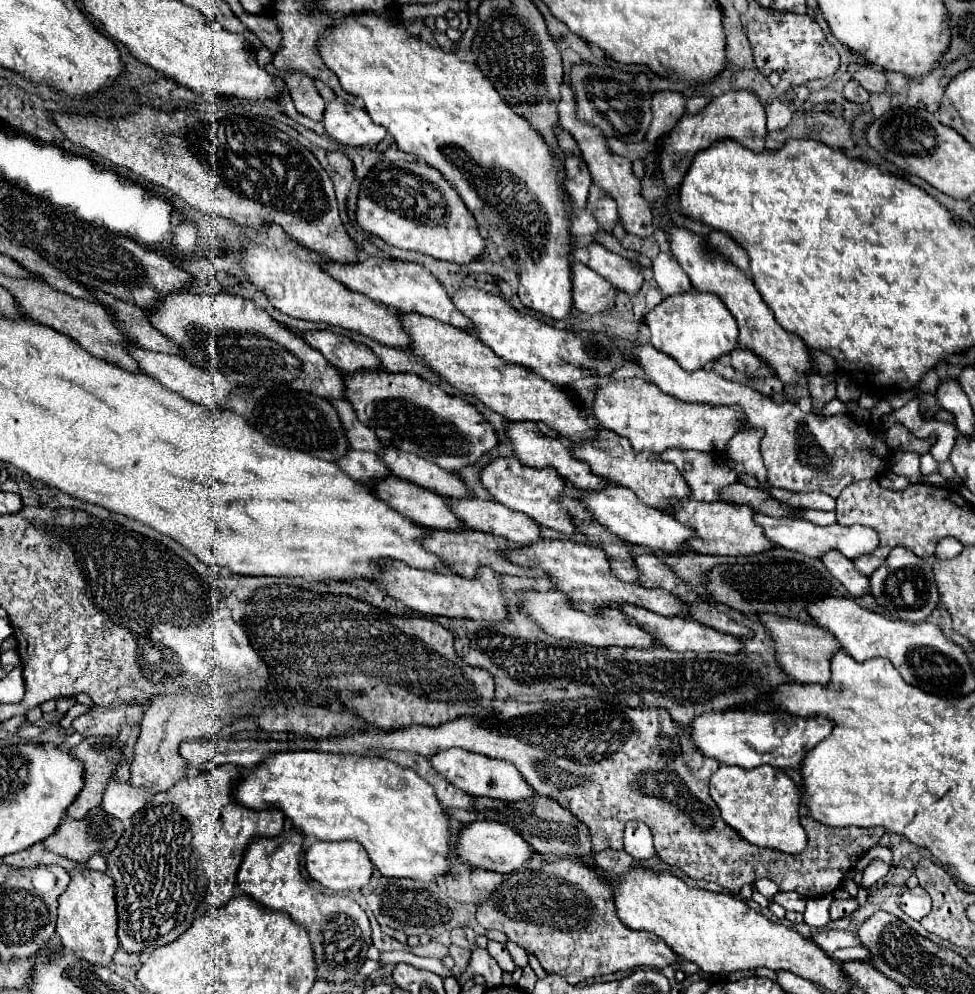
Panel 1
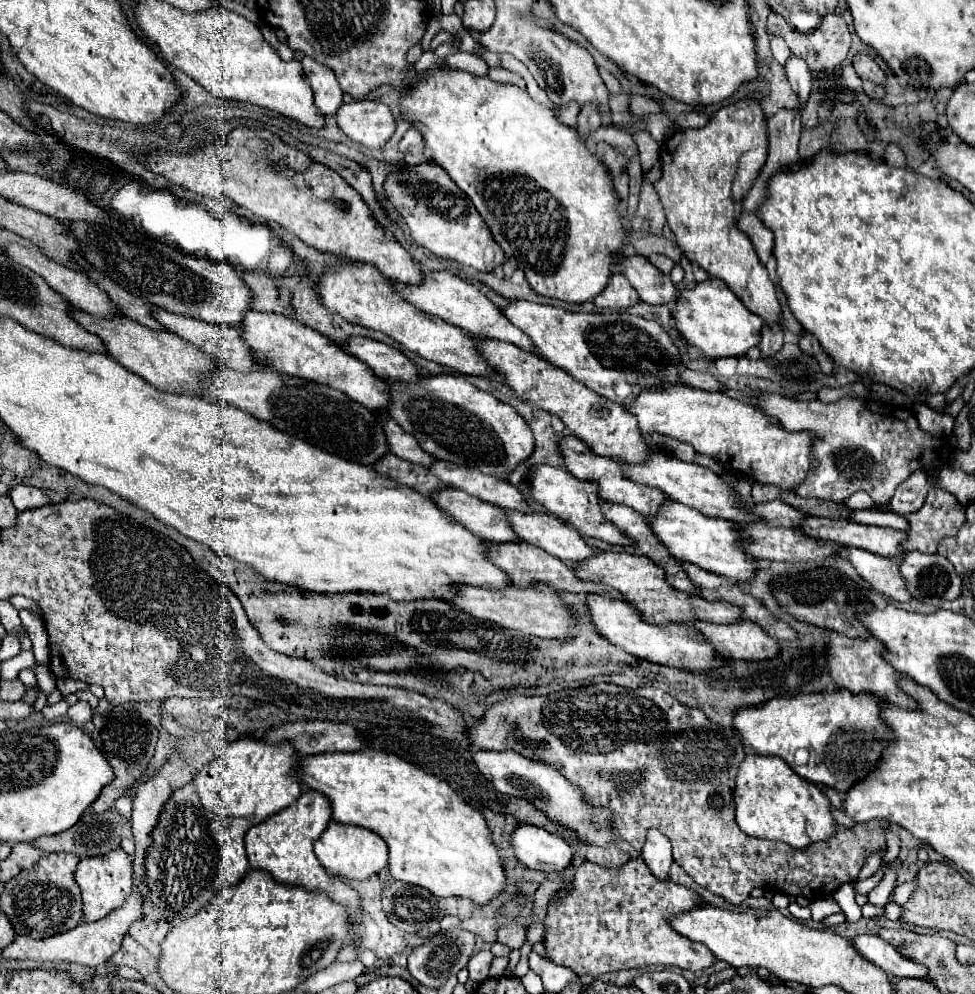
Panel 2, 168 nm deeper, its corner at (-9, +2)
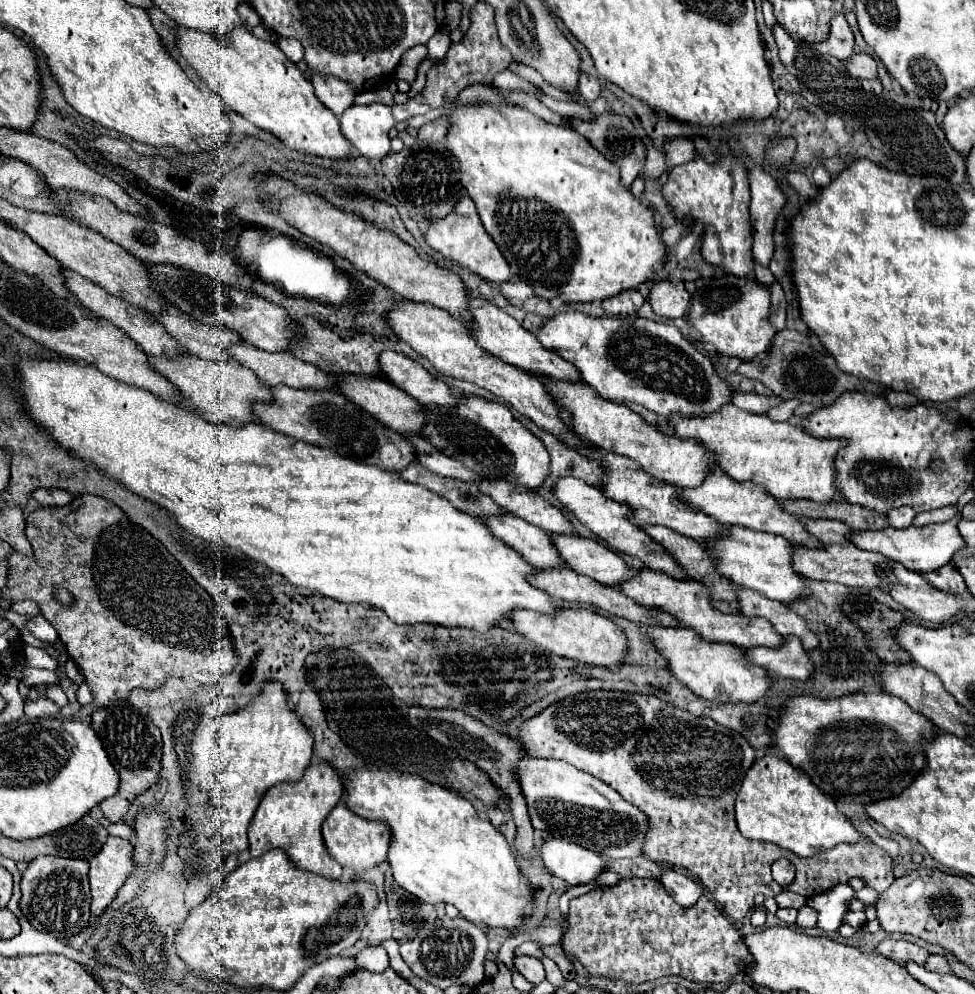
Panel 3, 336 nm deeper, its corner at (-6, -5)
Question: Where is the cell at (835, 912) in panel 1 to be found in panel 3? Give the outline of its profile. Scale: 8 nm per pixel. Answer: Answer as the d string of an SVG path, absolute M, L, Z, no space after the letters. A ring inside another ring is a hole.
M809 906L799 908L799 916L797 916L797 920L795 920L795 924L797 924L799 928L813 928L815 922L817 922L817 912L815 912L813 908L809 908Z

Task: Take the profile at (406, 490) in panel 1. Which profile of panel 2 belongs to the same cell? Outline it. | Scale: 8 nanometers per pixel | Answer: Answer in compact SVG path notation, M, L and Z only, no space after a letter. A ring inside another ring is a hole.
M440 489L432 491L432 501L438 509L446 511L452 519L462 523L468 531L490 543L518 541L510 525L506 523L504 511L492 503L470 497L458 489Z

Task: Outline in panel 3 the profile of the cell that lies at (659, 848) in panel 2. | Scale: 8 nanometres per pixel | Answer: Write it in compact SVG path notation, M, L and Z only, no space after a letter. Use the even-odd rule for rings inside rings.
M673 870L663 872L663 876L659 880L663 882L665 890L675 898L675 902L679 902L681 906L693 906L703 894L701 886L693 878L685 876L685 874L677 874Z

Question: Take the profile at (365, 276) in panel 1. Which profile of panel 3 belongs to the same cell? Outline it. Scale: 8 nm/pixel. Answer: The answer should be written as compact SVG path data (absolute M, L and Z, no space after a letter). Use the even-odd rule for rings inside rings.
M471 298L469 312L473 316L473 322L471 322L471 328L469 328L471 334L493 356L497 356L503 362L507 362L511 366L517 366L525 372L531 372L535 376L547 376L547 378L555 378L555 380L561 380L561 382L575 382L575 384L583 382L577 366L563 360L559 354L543 348L543 344L531 332L527 332L515 318L505 314L501 308L493 306L491 302L487 302L483 298Z

